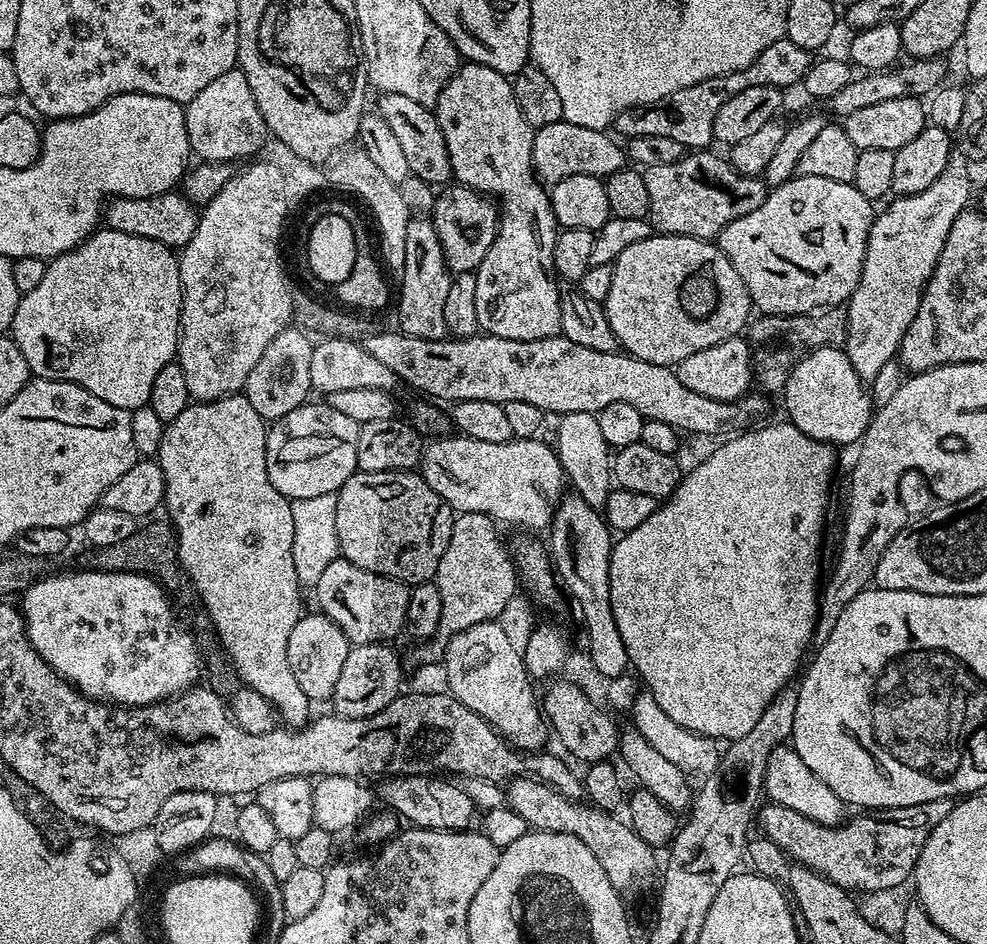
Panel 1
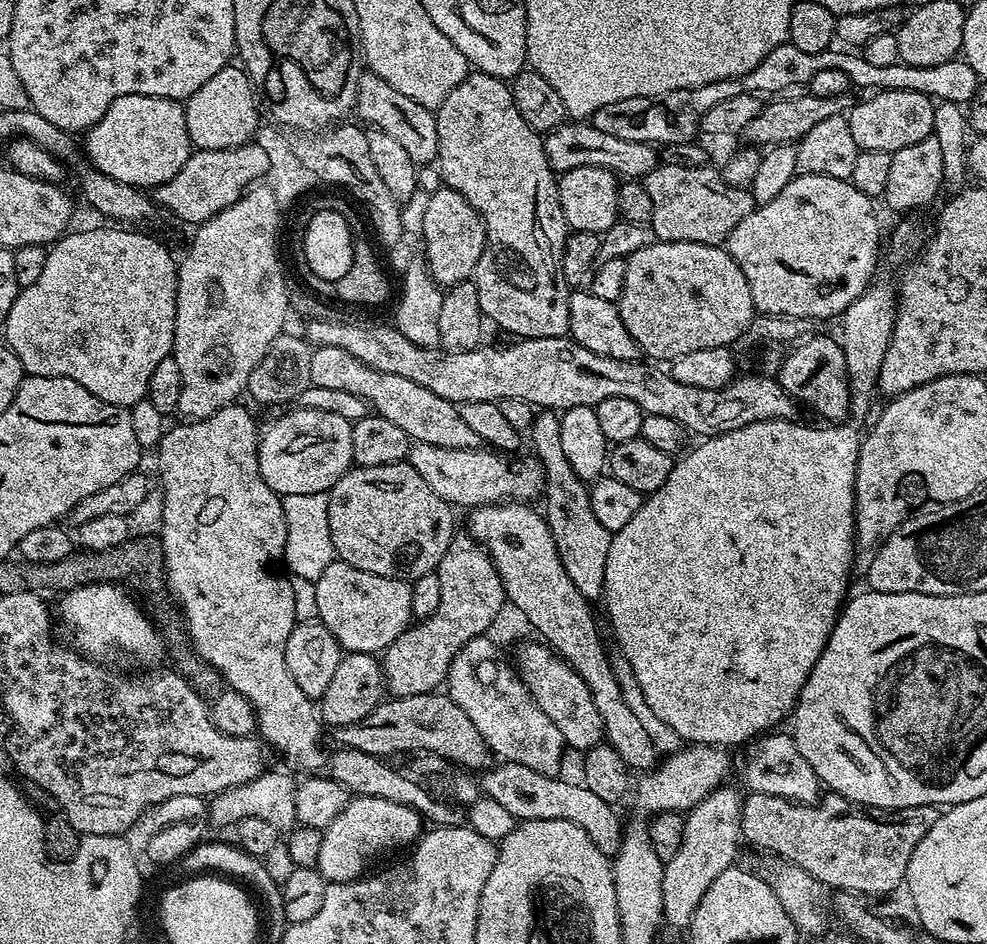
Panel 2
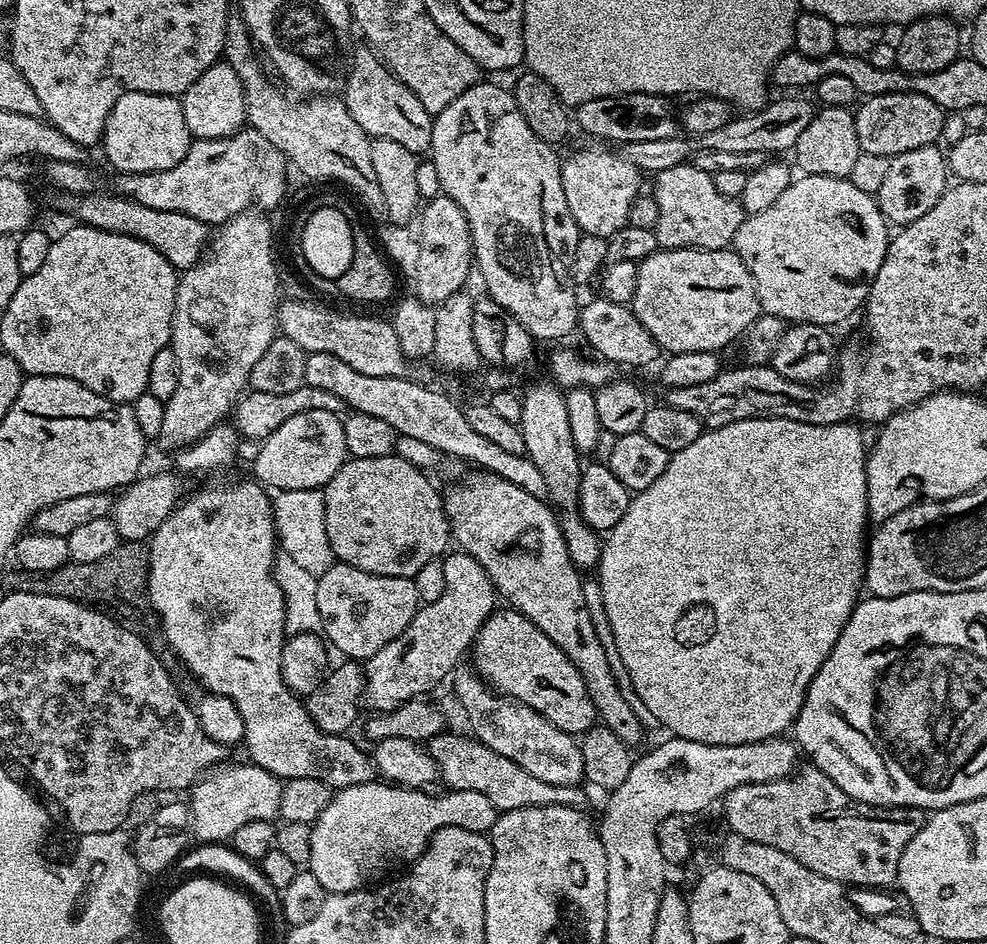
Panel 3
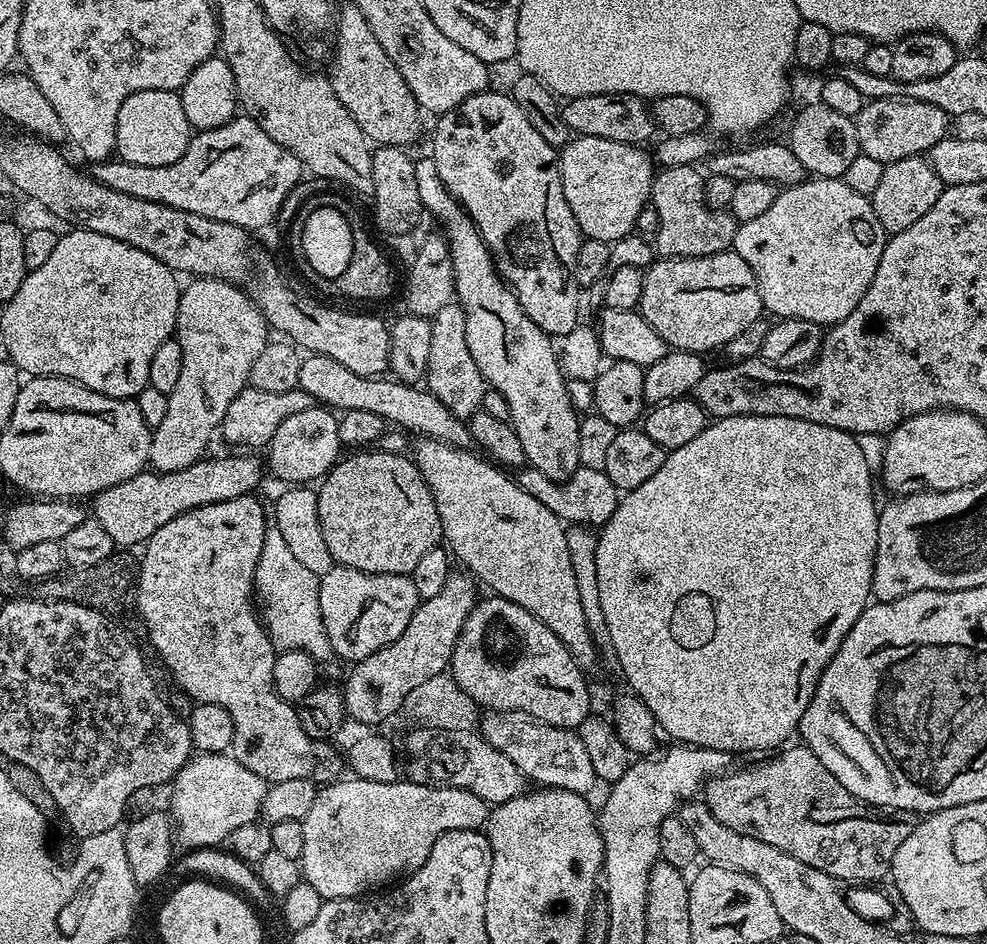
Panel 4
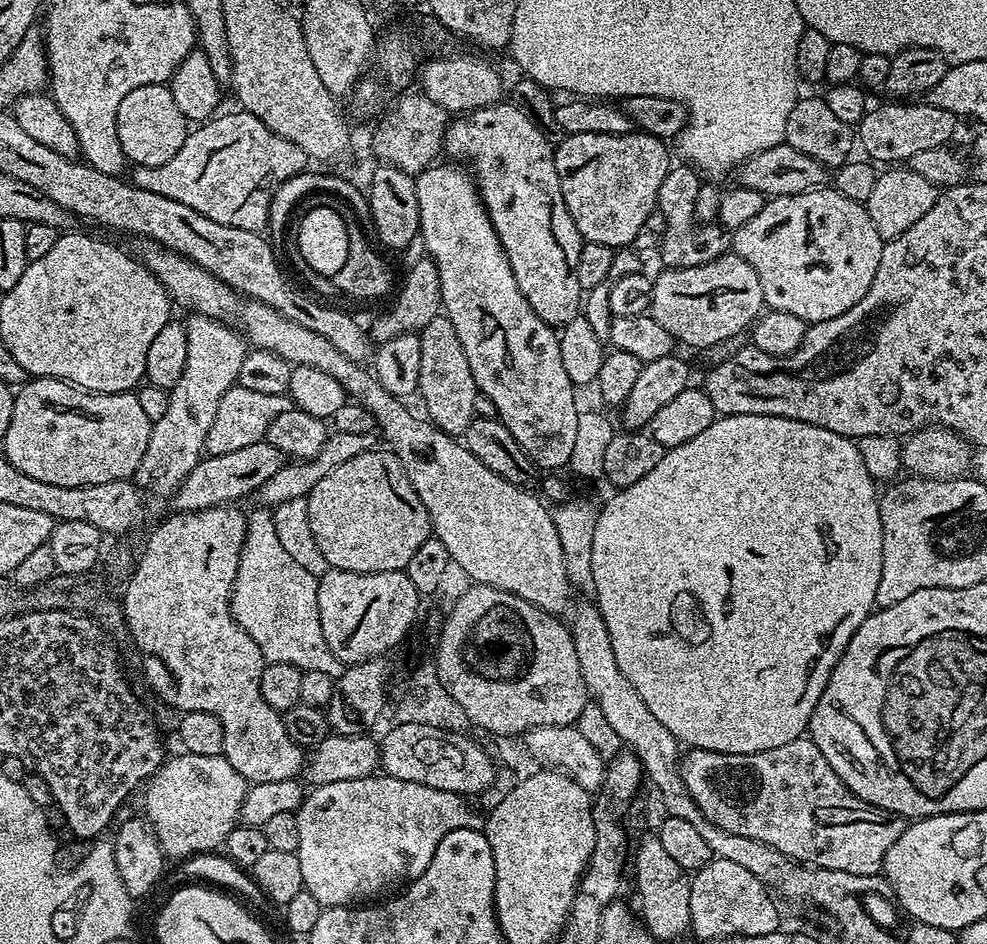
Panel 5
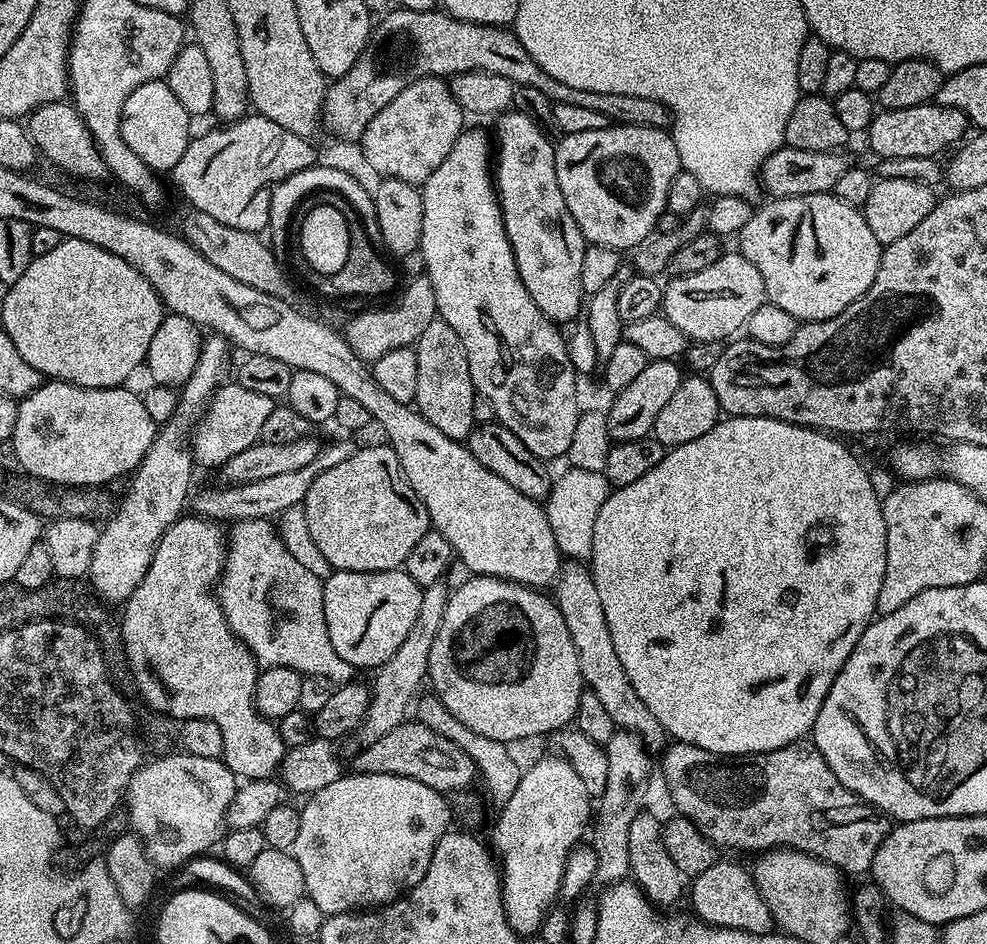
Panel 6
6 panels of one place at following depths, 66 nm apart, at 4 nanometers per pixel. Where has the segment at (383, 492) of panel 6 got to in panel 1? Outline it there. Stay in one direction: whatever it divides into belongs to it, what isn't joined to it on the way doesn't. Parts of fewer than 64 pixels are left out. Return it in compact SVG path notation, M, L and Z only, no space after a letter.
M361 472L353 476L335 493L339 555L405 584L431 581L438 570L442 554L450 542L454 511L442 497L427 485L420 474L407 472Z

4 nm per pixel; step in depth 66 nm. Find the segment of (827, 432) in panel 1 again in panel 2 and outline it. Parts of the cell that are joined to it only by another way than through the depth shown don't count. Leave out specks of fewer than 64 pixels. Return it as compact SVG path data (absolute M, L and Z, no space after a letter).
M812 336L809 340L803 340L801 339L792 349L797 348L793 352L791 349L781 362L778 373L780 389L803 407L805 404L806 407L813 408L824 419L821 421L843 421L849 415L851 394L841 341L836 338L831 340L828 336Z

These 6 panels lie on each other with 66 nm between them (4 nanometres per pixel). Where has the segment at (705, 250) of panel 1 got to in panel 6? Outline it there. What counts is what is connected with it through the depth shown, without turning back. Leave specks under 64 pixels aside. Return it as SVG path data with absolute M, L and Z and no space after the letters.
M736 250L725 251L714 266L706 266L706 270L698 270L698 274L672 276L669 281L663 285L662 314L674 322L689 341L701 340L704 344L712 344L715 340L727 341L735 337L739 333L736 331L747 325L750 314L766 302L762 274L758 274L748 259Z

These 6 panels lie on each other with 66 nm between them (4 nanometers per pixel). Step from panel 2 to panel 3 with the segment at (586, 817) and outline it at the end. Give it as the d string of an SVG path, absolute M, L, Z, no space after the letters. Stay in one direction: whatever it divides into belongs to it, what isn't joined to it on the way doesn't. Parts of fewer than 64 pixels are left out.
M445 730L439 736L433 736L427 741L426 747L438 766L441 781L451 791L478 790L478 794L486 794L486 798L494 802L497 813L555 804L567 808L580 808L583 805L583 787L554 786L550 782L542 782L542 778L534 778L534 774L522 770L518 762L510 762L510 758L502 758L502 754L494 754L490 746L486 746L471 735L455 736L451 730Z

